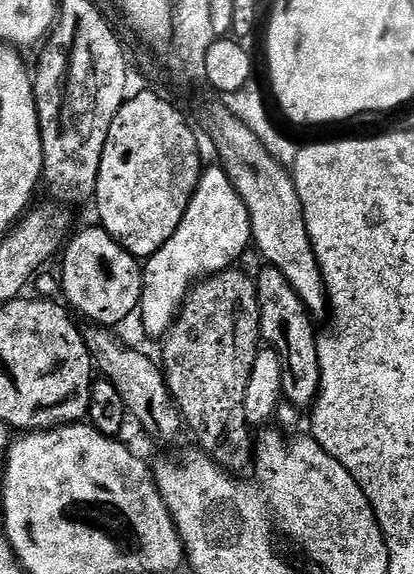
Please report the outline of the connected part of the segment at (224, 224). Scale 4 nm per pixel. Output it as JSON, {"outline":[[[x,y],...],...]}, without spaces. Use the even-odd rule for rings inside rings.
{"outline":[[[222,168],[205,169],[194,196],[182,216],[182,224],[146,259],[142,266],[144,287],[140,293],[142,324],[149,339],[163,339],[172,329],[193,286],[235,267],[252,242],[252,225],[248,209],[238,196],[232,181]]]}

